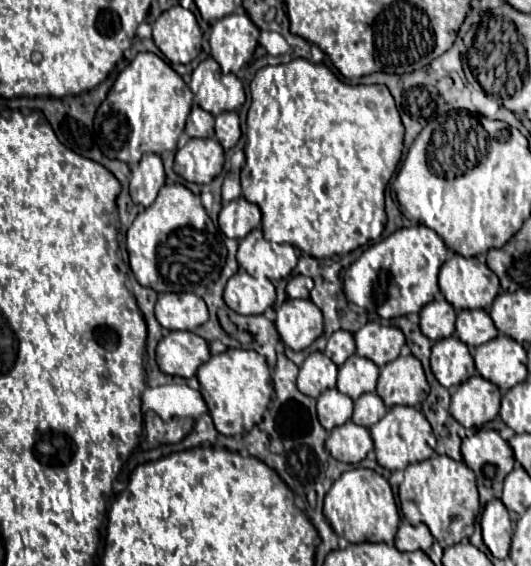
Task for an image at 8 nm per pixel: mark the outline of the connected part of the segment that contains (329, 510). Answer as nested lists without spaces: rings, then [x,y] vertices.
[[[354,467],[344,471],[330,487],[324,499],[323,513],[330,521],[332,529],[338,537],[348,539],[350,543],[394,543],[394,535],[398,531],[400,515],[392,495],[388,481],[372,469]]]

